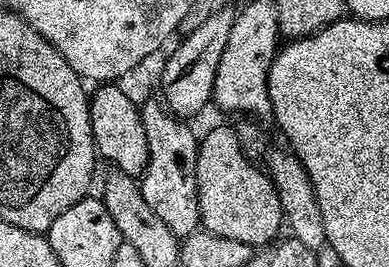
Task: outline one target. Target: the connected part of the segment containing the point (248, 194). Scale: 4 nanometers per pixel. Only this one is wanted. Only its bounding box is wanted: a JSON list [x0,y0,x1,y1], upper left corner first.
[197,125,283,247]

